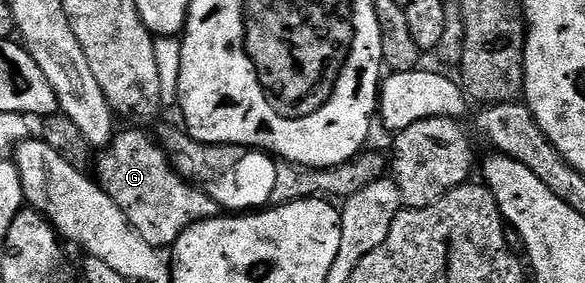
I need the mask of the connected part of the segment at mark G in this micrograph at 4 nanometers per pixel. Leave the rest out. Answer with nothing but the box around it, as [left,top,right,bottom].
[94,131,218,249]

